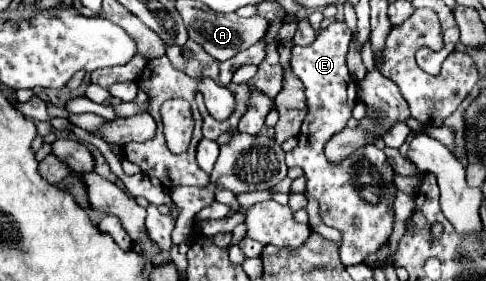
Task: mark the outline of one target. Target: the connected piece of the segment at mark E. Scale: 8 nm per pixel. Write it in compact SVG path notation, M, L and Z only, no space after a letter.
M335 21L323 31L319 31L315 43L307 47L293 47L291 69L303 81L309 113L301 125L299 145L287 153L287 167L301 167L307 179L307 197L315 197L319 201L323 223L341 231L341 263L357 265L363 263L373 251L379 251L383 243L389 239L393 231L393 199L395 199L395 183L393 169L387 163L387 157L381 149L369 145L357 151L353 159L345 159L339 167L331 167L331 163L323 155L325 143L343 127L351 117L351 111L357 101L357 83L353 81L347 69L347 49L349 49L351 29Z

